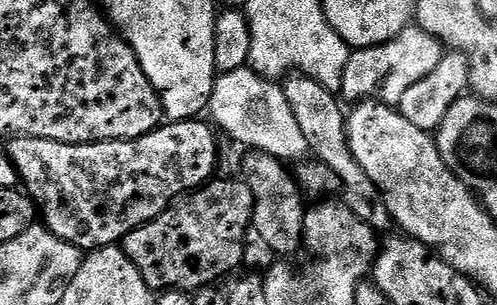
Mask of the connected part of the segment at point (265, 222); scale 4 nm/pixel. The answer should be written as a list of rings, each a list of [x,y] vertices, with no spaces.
[[[248,151],[243,160],[242,175],[250,181],[255,195],[255,212],[251,216],[253,232],[262,243],[273,246],[276,257],[291,258],[295,251],[300,251],[303,239],[303,223],[308,209],[303,208],[304,193],[299,181],[295,179],[292,169],[282,160],[269,153]]]

